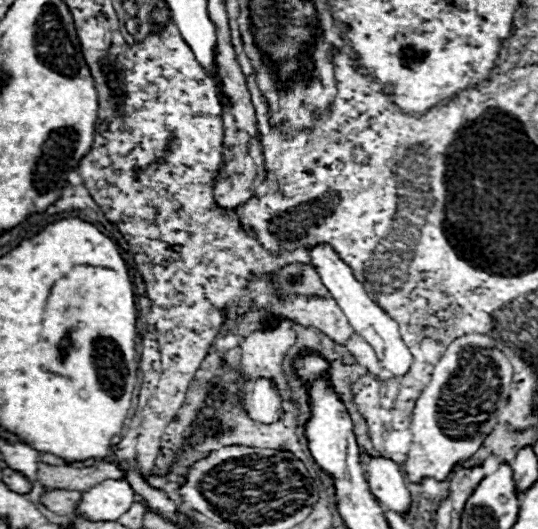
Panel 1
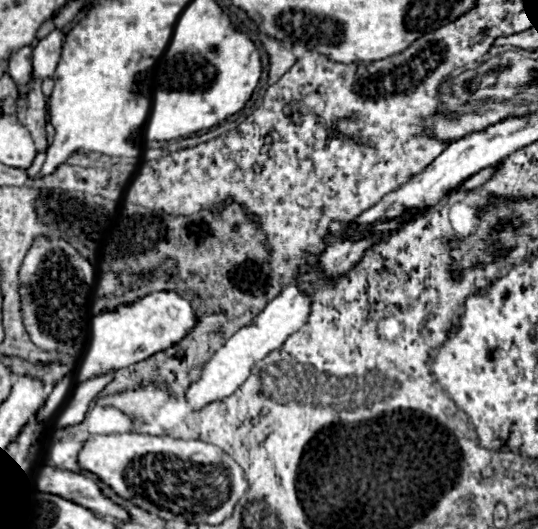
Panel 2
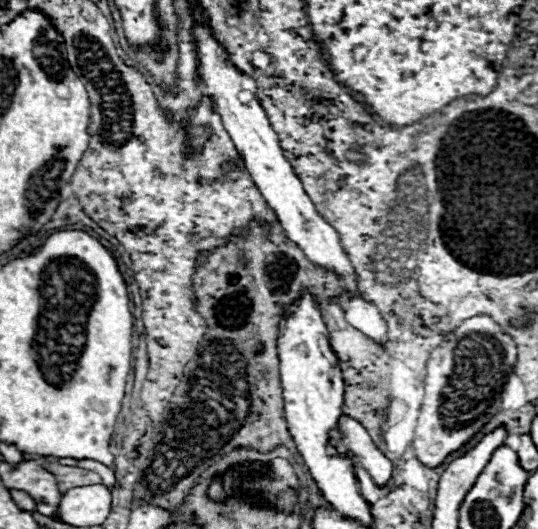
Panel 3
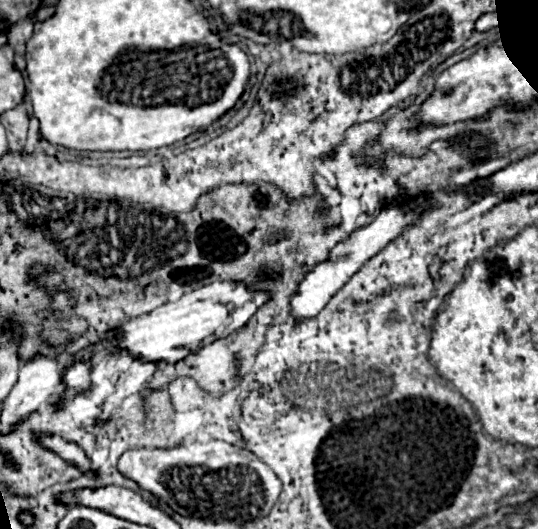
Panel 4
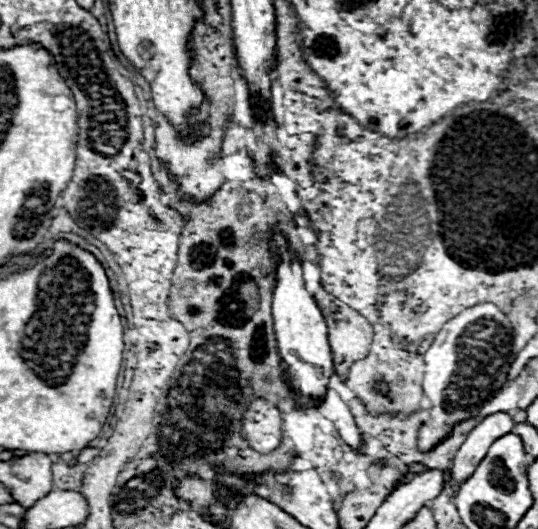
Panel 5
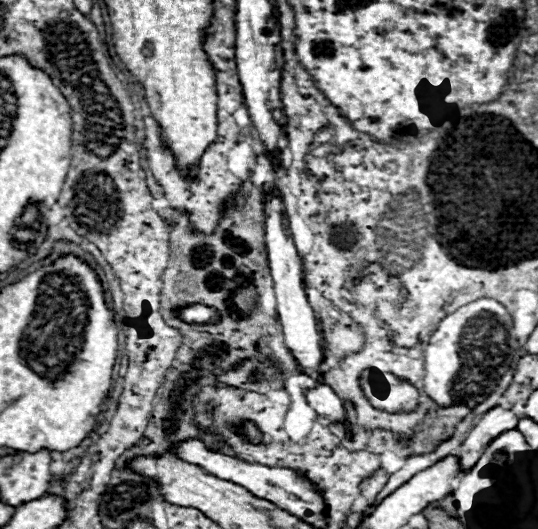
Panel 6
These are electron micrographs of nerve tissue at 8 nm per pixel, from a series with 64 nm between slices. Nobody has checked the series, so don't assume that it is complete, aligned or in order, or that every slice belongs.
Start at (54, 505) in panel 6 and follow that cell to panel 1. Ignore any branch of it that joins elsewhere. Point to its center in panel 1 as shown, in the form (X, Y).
(105, 502)

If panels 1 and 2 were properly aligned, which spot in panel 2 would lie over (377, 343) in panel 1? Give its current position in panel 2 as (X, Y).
(204, 382)

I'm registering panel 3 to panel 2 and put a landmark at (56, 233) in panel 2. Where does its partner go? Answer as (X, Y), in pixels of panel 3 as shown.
(190, 479)

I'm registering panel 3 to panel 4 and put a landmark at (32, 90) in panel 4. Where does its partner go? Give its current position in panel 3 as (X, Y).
(41, 451)

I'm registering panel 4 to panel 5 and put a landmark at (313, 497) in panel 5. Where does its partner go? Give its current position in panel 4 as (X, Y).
(55, 365)

